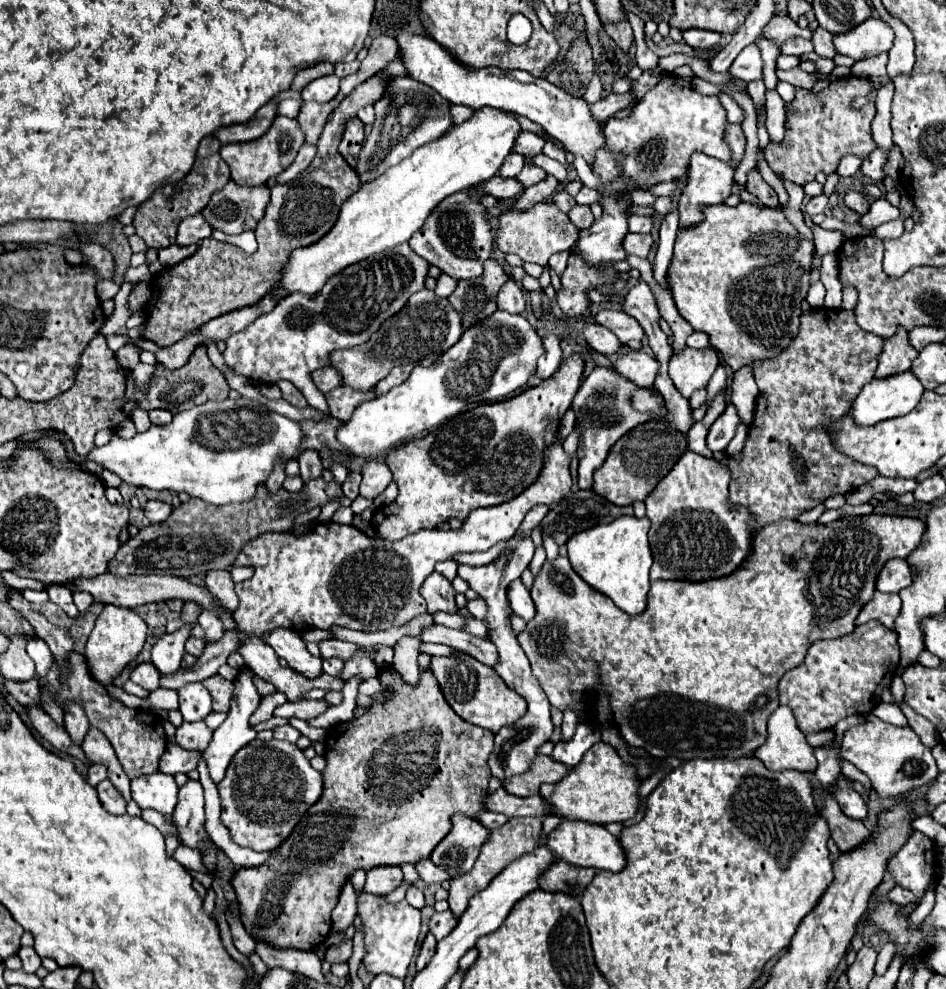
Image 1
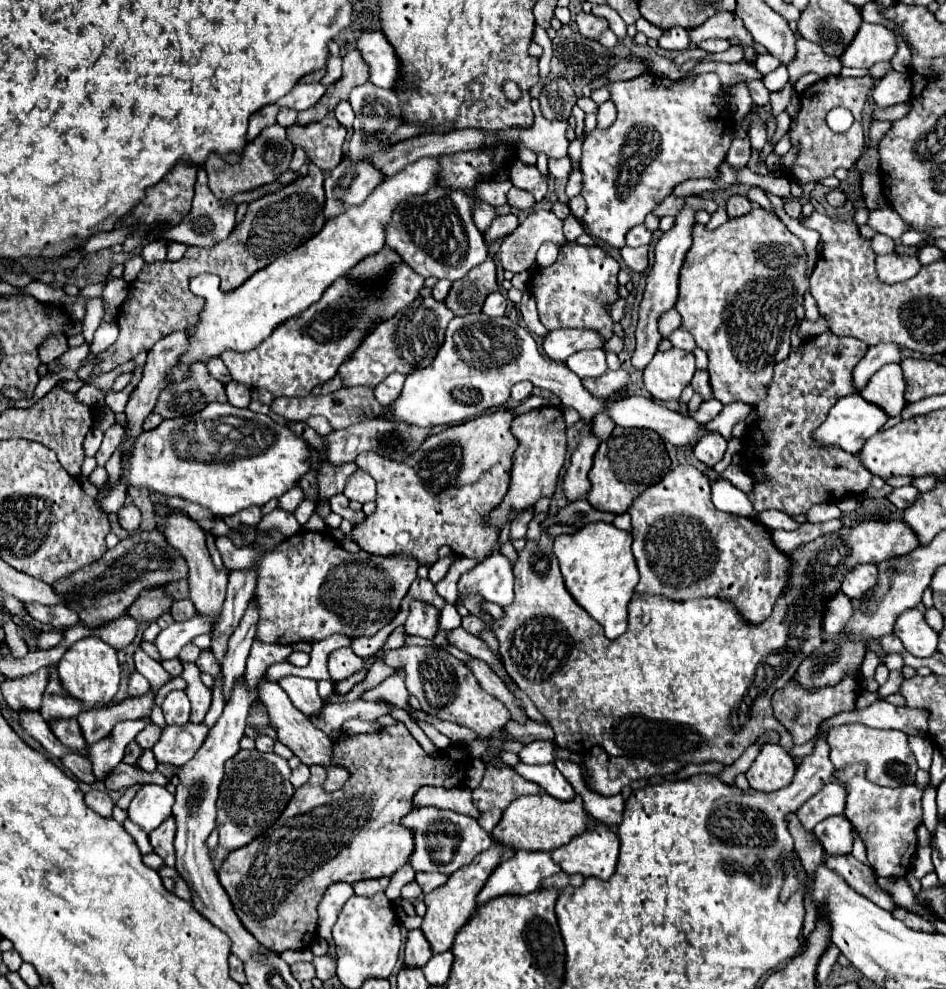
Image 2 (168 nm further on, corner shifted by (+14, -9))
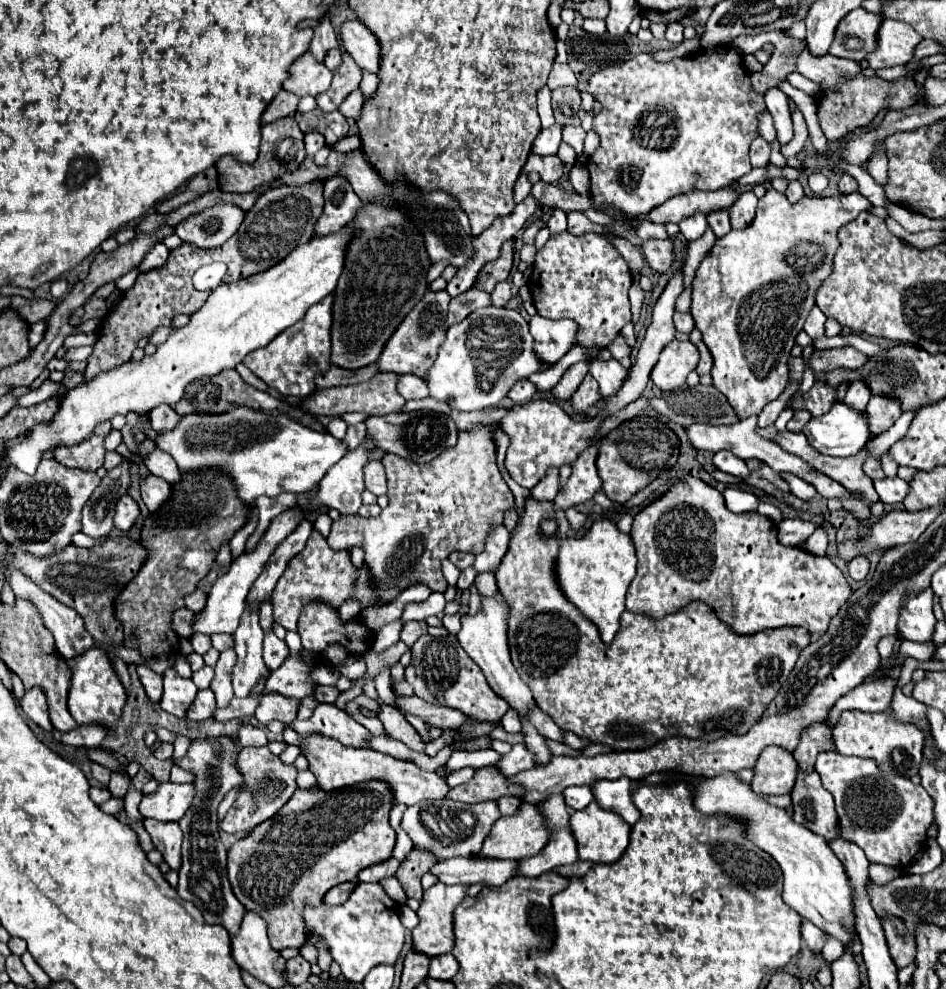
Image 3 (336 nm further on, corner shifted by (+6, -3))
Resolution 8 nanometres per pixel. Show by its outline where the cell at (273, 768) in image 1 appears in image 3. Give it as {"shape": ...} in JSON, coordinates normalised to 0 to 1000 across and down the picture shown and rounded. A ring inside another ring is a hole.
{"shape":[[[258,755],[252,763],[252,780],[258,784],[260,798],[252,804],[249,812],[233,830],[233,838],[239,842],[254,842],[268,838],[277,830],[292,824],[313,800],[313,776],[298,774],[298,769],[292,763],[288,763],[283,755]]]}

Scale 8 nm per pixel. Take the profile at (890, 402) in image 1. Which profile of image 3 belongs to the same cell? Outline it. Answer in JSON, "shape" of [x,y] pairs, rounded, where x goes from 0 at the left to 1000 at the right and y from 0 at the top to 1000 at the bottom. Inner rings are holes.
{"shape":[[[884,407],[873,420],[867,422],[858,422],[852,432],[848,432],[848,438],[854,442],[854,448],[871,460],[884,460],[884,462],[896,462],[896,460],[905,460],[915,446],[920,444],[920,436],[918,436],[918,426],[915,426],[915,418],[907,418],[899,412],[894,412],[892,407]]]}

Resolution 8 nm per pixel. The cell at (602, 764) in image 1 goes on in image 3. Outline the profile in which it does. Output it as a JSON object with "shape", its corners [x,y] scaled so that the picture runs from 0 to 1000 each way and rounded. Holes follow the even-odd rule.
{"shape":[[[552,812],[548,824],[529,826],[505,862],[512,869],[558,869],[579,852],[579,838],[569,818]]]}

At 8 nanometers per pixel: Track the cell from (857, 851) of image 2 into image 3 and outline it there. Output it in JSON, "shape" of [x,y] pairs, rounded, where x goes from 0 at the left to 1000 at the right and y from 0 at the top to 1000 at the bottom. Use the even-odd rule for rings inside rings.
{"shape":[[[919,875],[918,882],[920,891],[926,895],[937,895],[951,885],[945,877],[937,875]]]}

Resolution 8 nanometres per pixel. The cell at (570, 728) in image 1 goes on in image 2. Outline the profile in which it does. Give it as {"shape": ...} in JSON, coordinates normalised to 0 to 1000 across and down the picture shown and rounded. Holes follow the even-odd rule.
{"shape":[[[573,749],[573,751],[558,751],[548,763],[552,771],[573,774],[573,771],[586,771],[588,759],[590,759],[588,749]]]}

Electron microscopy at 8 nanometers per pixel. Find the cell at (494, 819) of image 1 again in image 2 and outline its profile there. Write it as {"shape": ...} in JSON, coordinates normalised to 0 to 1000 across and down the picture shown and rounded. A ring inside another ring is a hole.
{"shape":[[[518,818],[518,820],[510,822],[510,826],[505,828],[505,832],[510,834],[510,838],[514,838],[516,842],[520,842],[522,836],[529,832],[529,826],[531,826],[529,818]]]}

